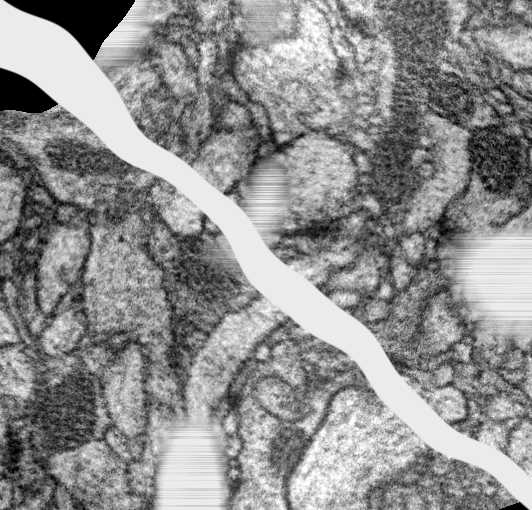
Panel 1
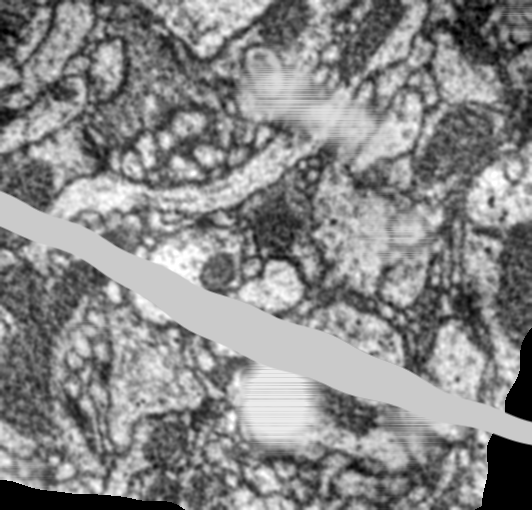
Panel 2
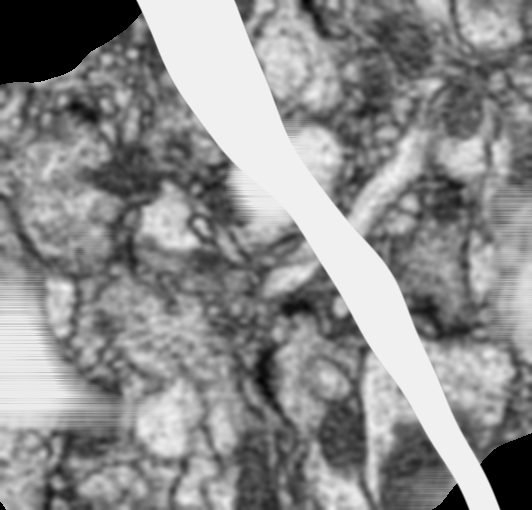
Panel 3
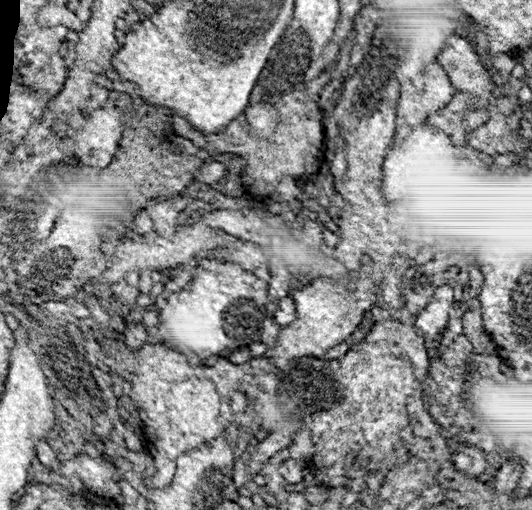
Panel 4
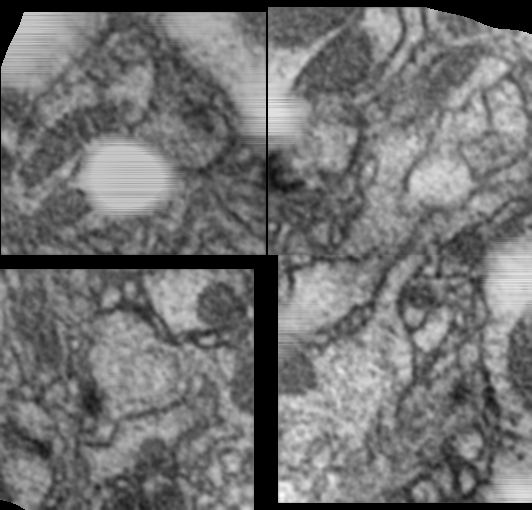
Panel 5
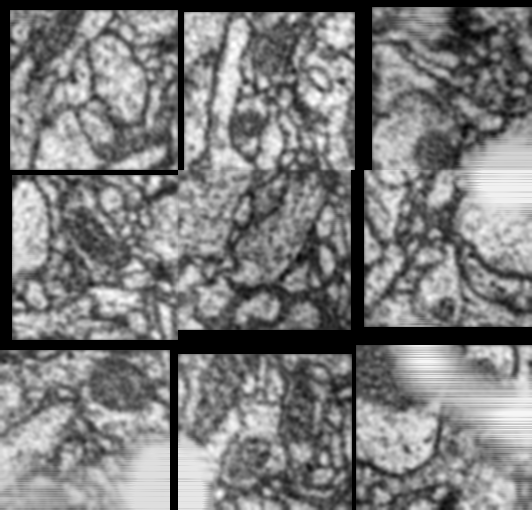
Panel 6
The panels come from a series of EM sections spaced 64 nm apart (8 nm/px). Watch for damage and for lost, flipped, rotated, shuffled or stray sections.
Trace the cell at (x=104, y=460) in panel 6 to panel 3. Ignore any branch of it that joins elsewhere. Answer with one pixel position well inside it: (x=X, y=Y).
(x=105, y=106)

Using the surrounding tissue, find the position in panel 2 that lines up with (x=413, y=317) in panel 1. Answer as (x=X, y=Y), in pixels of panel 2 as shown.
(x=140, y=90)

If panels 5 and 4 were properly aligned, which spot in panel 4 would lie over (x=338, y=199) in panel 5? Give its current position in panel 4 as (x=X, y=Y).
(x=319, y=205)

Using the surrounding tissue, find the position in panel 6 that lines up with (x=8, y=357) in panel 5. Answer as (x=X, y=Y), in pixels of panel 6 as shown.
(x=56, y=257)

